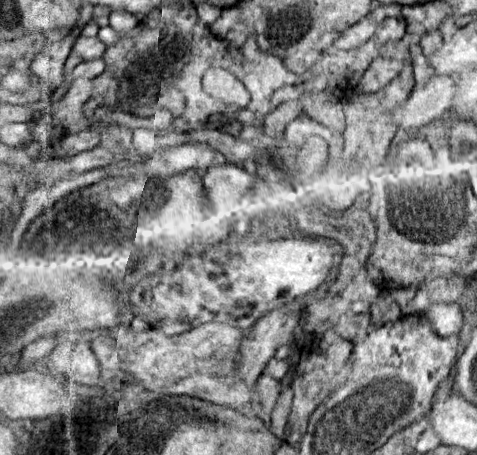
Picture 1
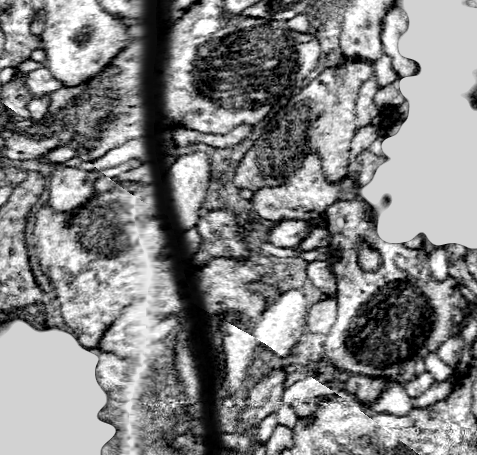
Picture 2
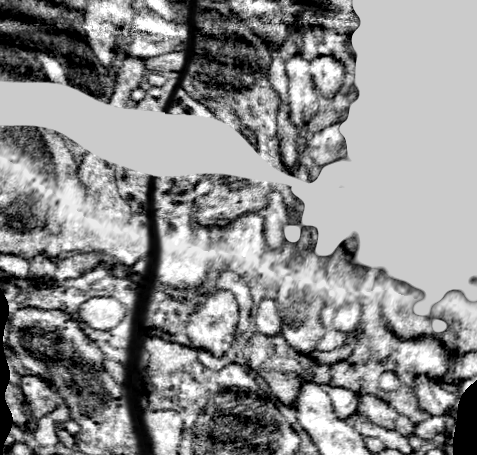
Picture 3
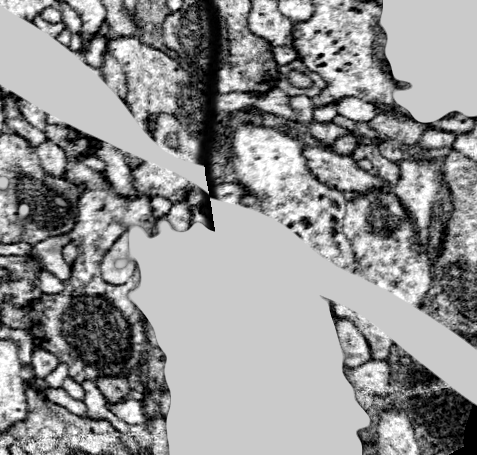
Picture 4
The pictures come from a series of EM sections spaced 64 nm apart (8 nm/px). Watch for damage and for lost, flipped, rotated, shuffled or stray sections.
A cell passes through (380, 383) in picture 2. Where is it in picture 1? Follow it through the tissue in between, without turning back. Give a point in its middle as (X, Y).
(106, 89)

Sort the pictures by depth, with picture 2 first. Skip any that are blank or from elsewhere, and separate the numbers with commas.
2, 4, 1, 3

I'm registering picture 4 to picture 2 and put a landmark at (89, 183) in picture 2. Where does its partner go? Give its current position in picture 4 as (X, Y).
(400, 167)

